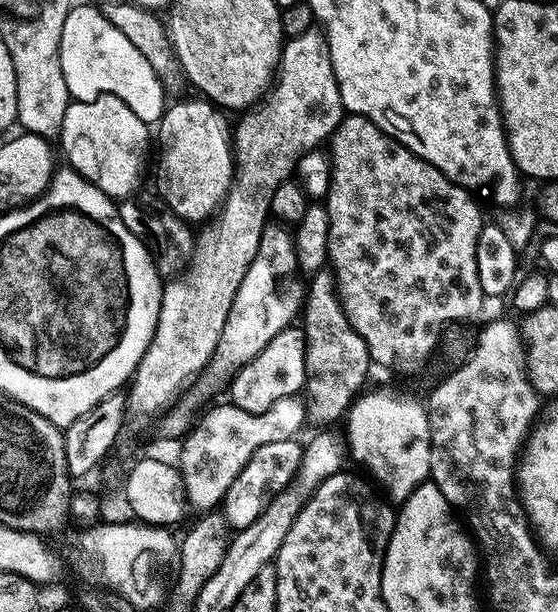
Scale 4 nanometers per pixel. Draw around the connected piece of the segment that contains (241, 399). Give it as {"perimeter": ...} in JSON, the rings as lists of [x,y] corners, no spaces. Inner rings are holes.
{"perimeter":[[[302,326],[286,327],[253,361],[234,372],[235,380],[231,383],[230,402],[234,406],[245,409],[245,413],[265,413],[281,397],[299,395],[304,390],[307,381],[307,338],[303,336]]]}

